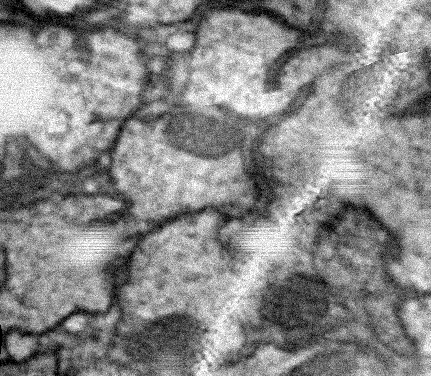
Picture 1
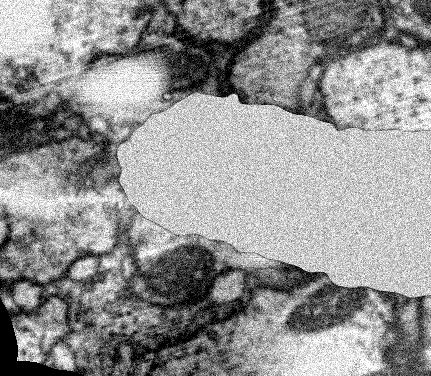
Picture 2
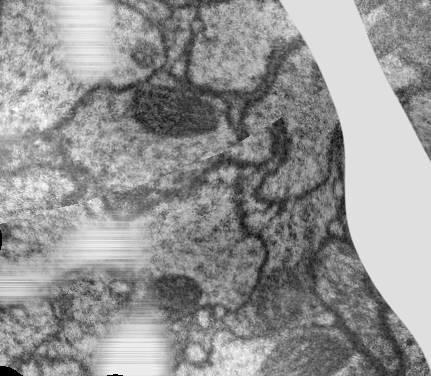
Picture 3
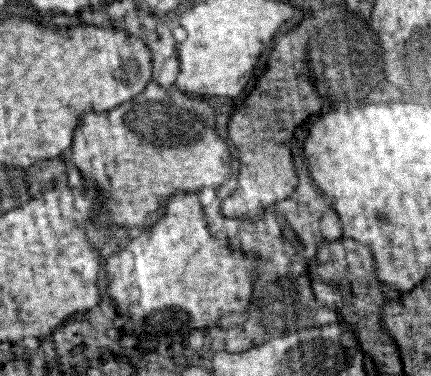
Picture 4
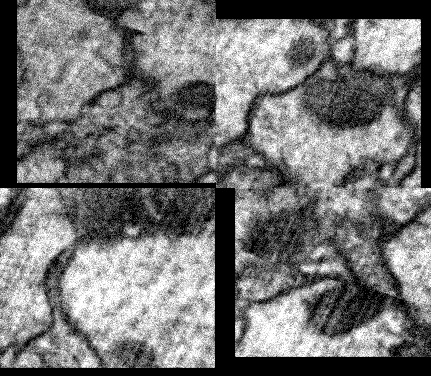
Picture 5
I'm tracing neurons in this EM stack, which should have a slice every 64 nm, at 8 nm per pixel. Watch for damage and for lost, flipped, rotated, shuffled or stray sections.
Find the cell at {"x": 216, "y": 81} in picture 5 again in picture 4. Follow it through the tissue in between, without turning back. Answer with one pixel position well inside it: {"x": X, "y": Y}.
{"x": 30, "y": 84}

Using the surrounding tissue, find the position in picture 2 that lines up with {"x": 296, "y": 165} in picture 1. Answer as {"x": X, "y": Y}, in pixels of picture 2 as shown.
{"x": 263, "y": 89}

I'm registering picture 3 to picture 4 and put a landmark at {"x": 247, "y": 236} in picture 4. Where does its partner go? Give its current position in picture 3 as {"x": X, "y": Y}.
{"x": 276, "y": 218}

